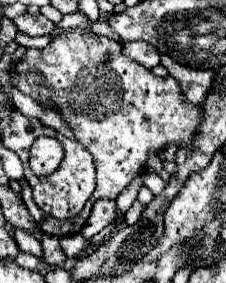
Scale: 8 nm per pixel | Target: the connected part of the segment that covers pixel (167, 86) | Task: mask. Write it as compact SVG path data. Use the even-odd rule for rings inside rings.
M87 29L61 31L45 49L27 49L17 69L23 71L27 67L39 69L45 75L55 91L59 113L75 131L77 141L93 155L97 167L97 187L91 199L81 215L67 221L41 213L31 197L29 183L25 179L19 181L25 207L33 215L37 227L47 235L63 237L79 233L93 203L99 199L117 199L117 195L131 183L133 175L145 165L149 149L157 151L167 143L187 145L201 119L201 109L183 101L175 79L153 75L147 67L121 55L117 51L117 41L95 35Z

